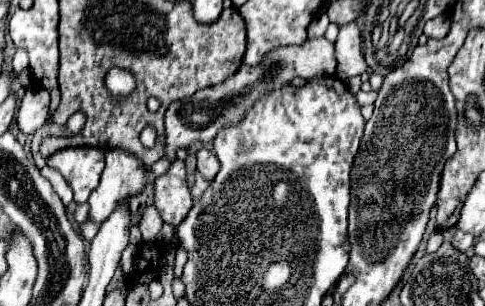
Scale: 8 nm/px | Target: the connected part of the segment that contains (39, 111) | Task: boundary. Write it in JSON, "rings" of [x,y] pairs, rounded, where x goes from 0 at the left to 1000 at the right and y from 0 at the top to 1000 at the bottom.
{"rings":[[[60,284],[43,324],[35,408],[47,435],[72,435],[101,382],[101,304],[85,284]]]}

